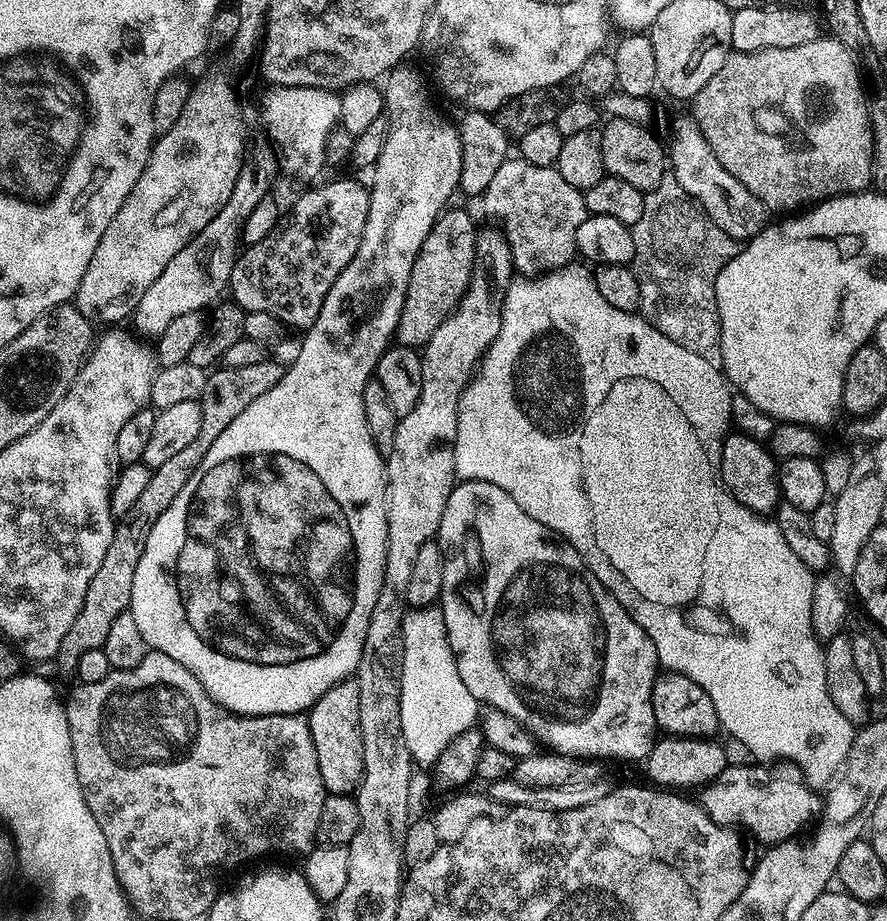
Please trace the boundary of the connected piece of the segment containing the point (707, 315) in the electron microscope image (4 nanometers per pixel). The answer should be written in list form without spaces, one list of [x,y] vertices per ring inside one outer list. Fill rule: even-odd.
[[[665,174],[648,192],[644,193],[642,218],[631,225],[634,238],[634,258],[630,265],[632,273],[638,278],[638,294],[640,295],[639,315],[649,320],[666,338],[678,342],[678,346],[686,346],[686,350],[694,350],[698,358],[706,358],[710,366],[723,369],[722,350],[720,349],[720,315],[716,301],[716,283],[718,274],[730,258],[738,251],[738,242],[726,234],[726,230],[718,230],[692,197],[682,190],[676,179]]]

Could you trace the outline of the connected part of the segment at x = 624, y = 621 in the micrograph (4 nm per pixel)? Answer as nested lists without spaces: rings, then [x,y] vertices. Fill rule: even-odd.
[[[475,478],[461,479],[452,489],[450,498],[446,498],[446,514],[442,514],[438,543],[444,555],[444,569],[442,570],[442,590],[438,601],[438,609],[444,615],[443,635],[448,637],[452,654],[456,657],[456,669],[462,674],[462,682],[466,682],[466,690],[474,694],[474,698],[481,705],[497,708],[510,718],[518,718],[525,728],[541,745],[551,751],[560,752],[563,756],[579,756],[581,758],[595,758],[605,762],[611,760],[640,760],[647,761],[650,750],[658,739],[658,729],[654,718],[652,705],[652,687],[658,675],[658,661],[654,644],[634,622],[610,590],[598,582],[598,578],[584,565],[583,558],[560,538],[557,532],[542,526],[542,522],[534,522],[514,498],[506,490],[494,486],[490,482],[482,482]]]

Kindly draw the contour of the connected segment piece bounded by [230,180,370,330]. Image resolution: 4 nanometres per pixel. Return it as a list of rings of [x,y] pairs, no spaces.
[[[332,180],[302,193],[277,231],[237,255],[231,299],[245,313],[265,312],[289,329],[307,330],[318,318],[330,286],[346,270],[362,242],[370,210],[368,194],[369,189],[354,180]]]

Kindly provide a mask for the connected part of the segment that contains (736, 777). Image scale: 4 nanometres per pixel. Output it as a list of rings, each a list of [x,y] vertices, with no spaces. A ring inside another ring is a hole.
[[[787,762],[728,767],[717,780],[704,785],[699,796],[700,807],[716,824],[731,830],[745,828],[764,846],[783,844],[799,837],[796,835],[822,812],[821,797],[816,797],[819,795],[808,785],[803,770]]]

